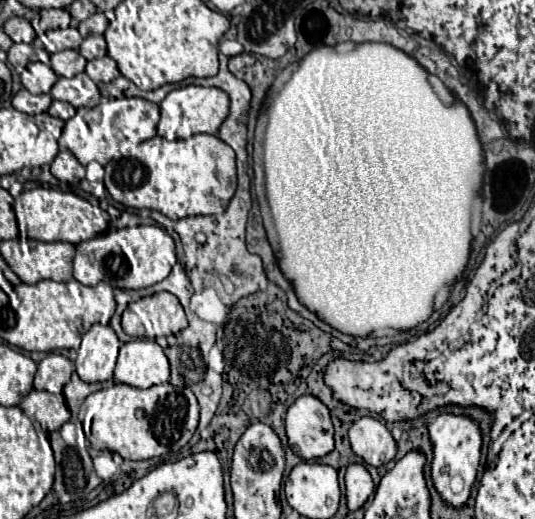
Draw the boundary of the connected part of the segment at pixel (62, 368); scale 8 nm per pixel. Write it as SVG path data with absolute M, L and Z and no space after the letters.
M47 354L37 366L35 388L51 392L51 394L61 394L71 374L73 374L73 364L69 358L61 354Z

